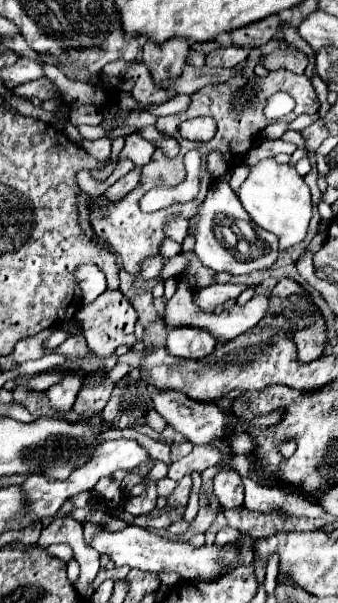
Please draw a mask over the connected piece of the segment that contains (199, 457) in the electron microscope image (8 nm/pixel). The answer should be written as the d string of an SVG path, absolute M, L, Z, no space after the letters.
M212 445L194 447L186 457L182 457L176 463L172 463L172 467L168 471L168 477L174 479L174 481L180 481L186 473L192 473L192 471L202 473L204 469L214 467L220 461L222 461L222 453L216 447L212 447Z

